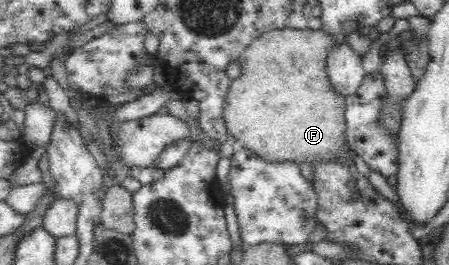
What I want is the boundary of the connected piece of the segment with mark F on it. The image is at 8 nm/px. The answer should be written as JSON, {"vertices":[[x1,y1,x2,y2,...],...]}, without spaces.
{"vertices":[[284,29,267,30,257,37,239,57,239,65,241,65,241,77,230,82,229,90,225,99,224,120,228,135,234,137,236,141,241,141,244,148,249,148,261,155,261,159,269,163,279,164,294,164,295,166,307,162,313,165,316,161,321,162,323,156,338,155,338,159,343,159,343,162,349,161,348,157,352,152,350,147,343,141,343,133,345,131,345,116,346,99,340,98,335,91,332,90,331,82,329,82,327,70,327,57,332,49,332,39,328,38,323,31,315,31,308,29]]}

